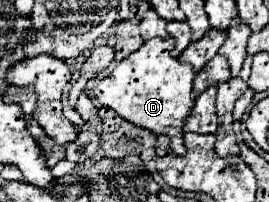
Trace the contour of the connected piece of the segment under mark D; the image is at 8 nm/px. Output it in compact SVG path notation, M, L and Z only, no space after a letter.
M152 38L146 40L136 52L124 58L110 76L96 82L92 94L102 106L112 108L124 120L136 126L148 128L154 134L166 134L170 138L170 148L176 154L184 154L184 124L194 106L192 80L194 68L182 64L170 52L174 48L174 38Z

